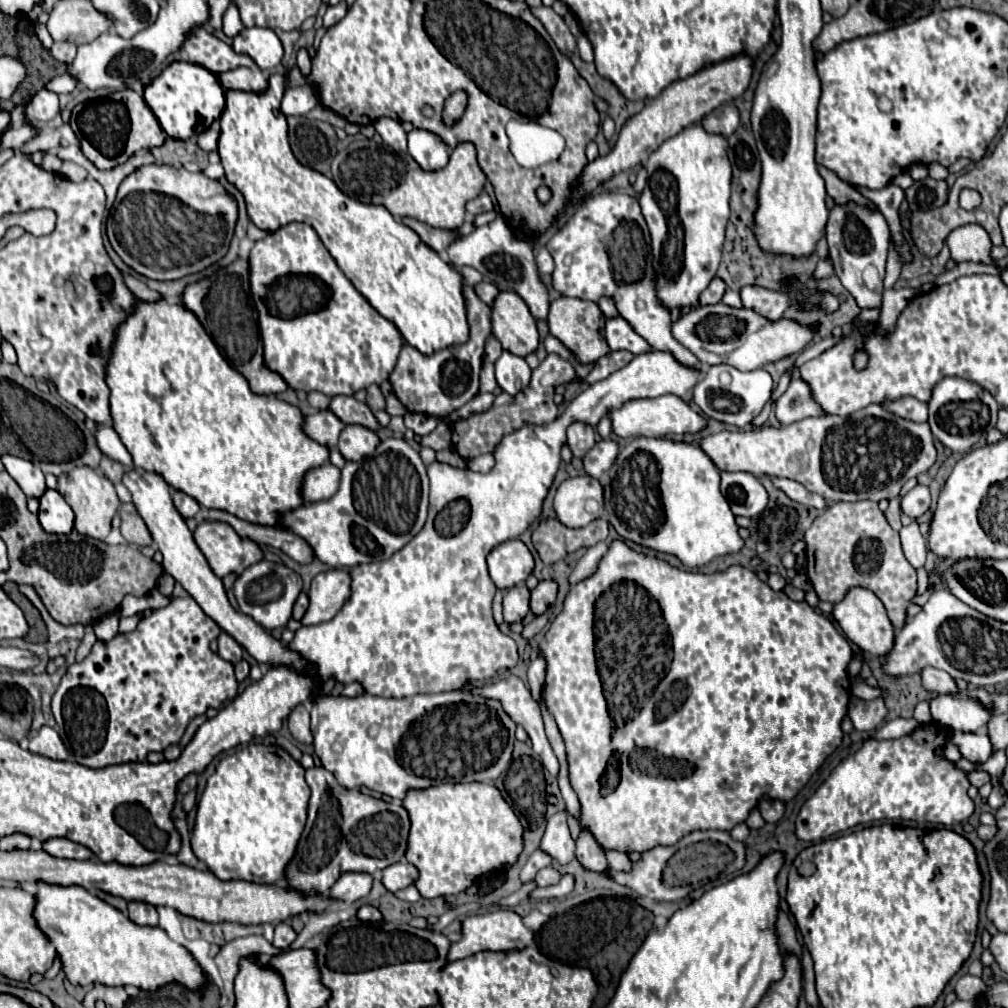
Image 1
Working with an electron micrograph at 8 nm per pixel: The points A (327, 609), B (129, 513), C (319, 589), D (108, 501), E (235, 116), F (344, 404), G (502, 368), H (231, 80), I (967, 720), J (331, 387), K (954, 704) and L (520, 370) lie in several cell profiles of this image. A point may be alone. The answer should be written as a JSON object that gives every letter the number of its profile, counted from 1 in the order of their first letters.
{"A":1,"B":2,"C":1,"D":3,"E":4,"F":5,"G":6,"H":7,"I":8,"J":9,"K":8,"L":6}

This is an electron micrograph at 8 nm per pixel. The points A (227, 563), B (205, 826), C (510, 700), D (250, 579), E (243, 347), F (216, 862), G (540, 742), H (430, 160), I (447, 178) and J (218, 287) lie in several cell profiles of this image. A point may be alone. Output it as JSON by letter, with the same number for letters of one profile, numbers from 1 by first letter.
{"A":1,"B":2,"C":3,"D":4,"E":5,"F":2,"G":3,"H":6,"I":7,"J":5}

